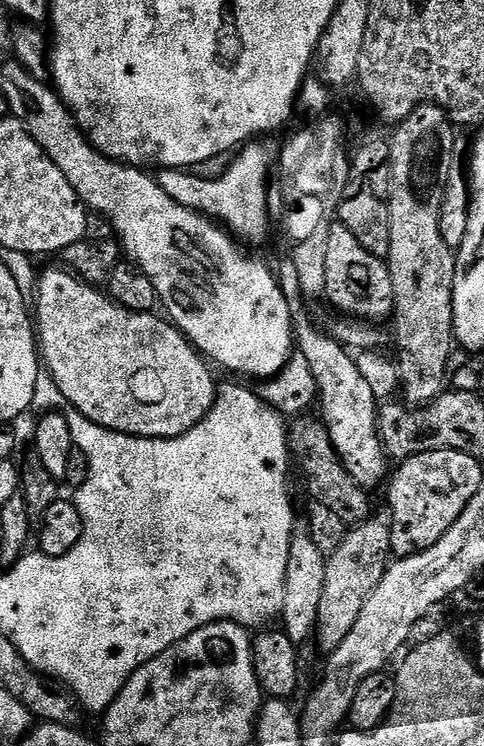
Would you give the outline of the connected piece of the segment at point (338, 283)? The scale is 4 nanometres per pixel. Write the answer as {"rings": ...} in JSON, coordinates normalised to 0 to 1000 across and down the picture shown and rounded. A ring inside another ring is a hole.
{"rings":[[[744,324],[729,326],[729,332],[686,332],[678,345],[667,345],[676,386],[674,402],[727,426],[752,432],[793,429],[812,422],[816,410],[816,383],[810,381],[808,362],[791,347],[767,343]]]}

